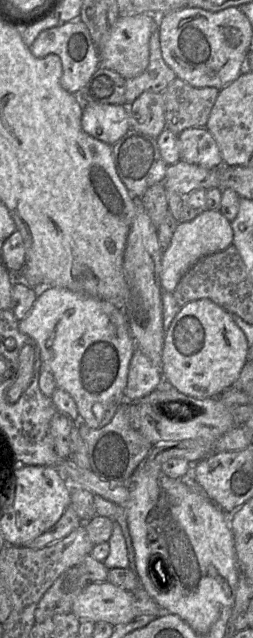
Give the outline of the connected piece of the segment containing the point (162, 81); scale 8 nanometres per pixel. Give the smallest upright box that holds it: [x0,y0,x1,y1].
[126,28,176,104]

